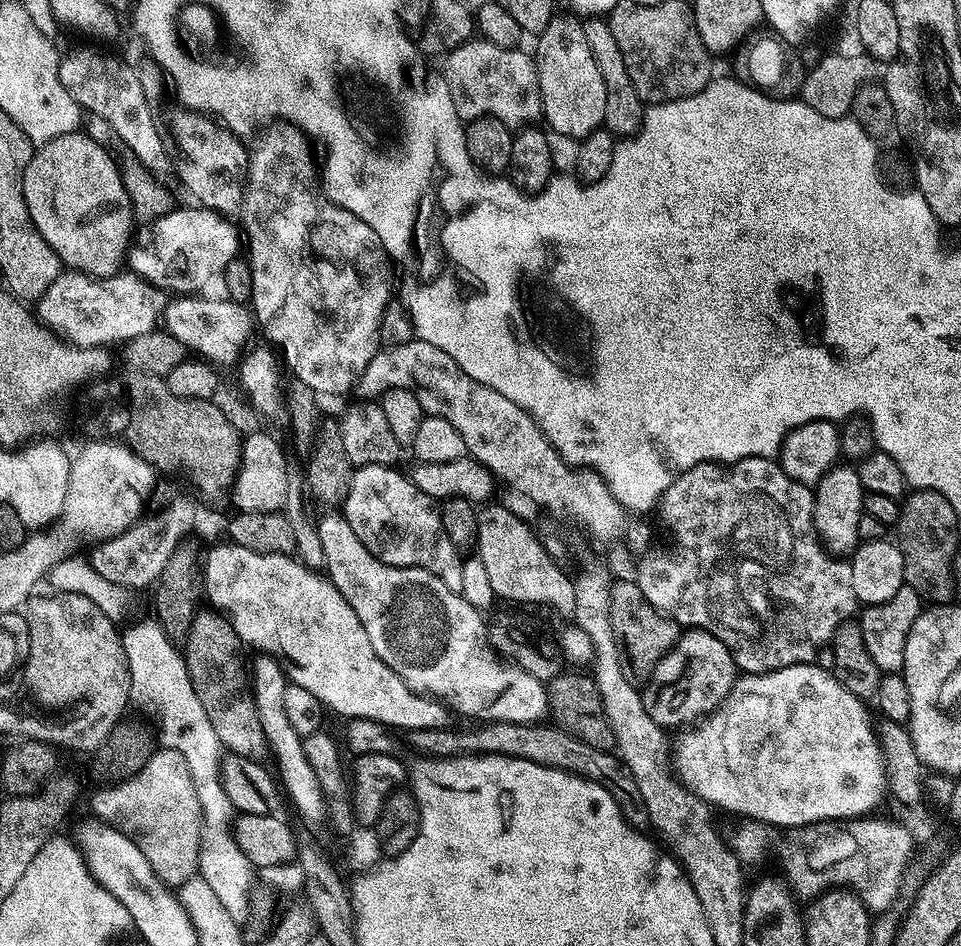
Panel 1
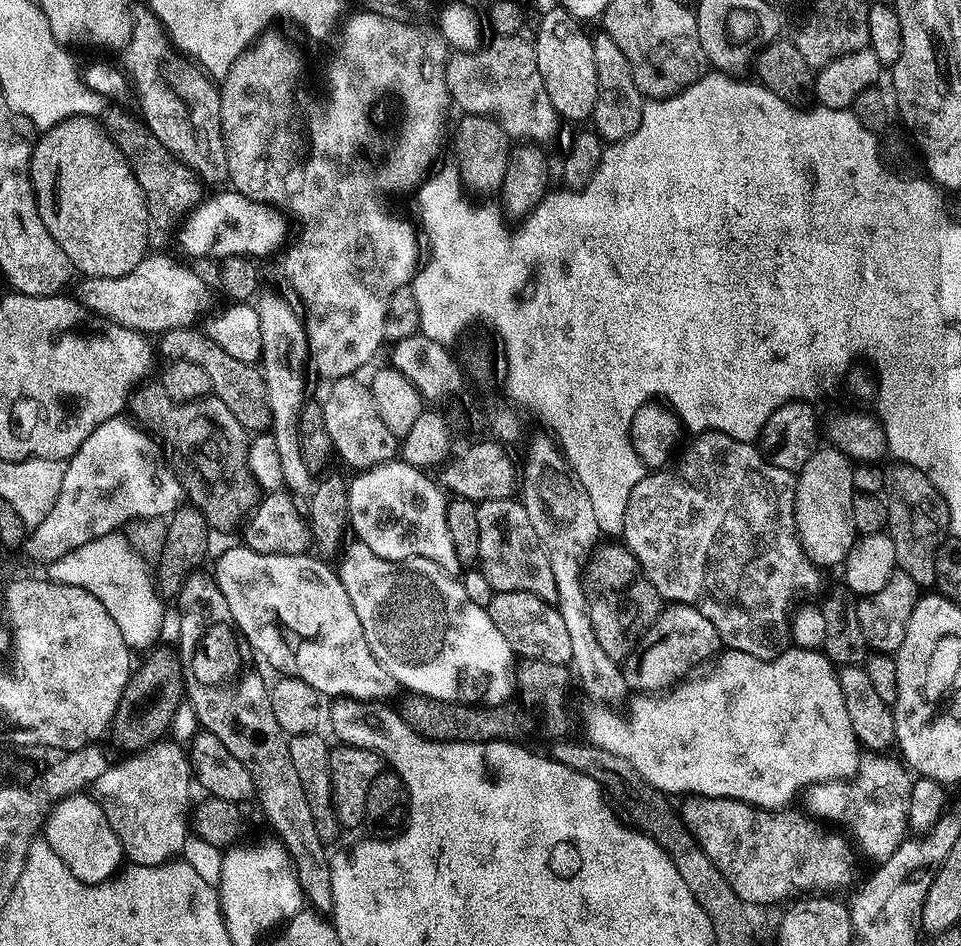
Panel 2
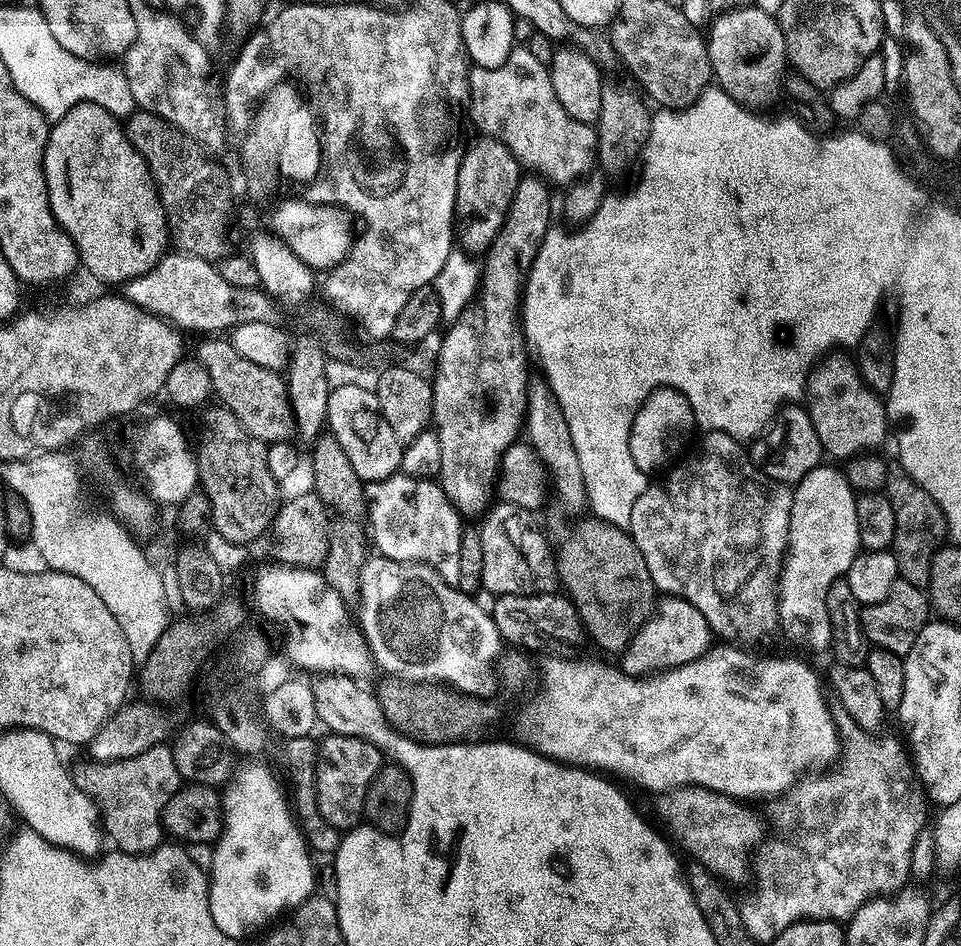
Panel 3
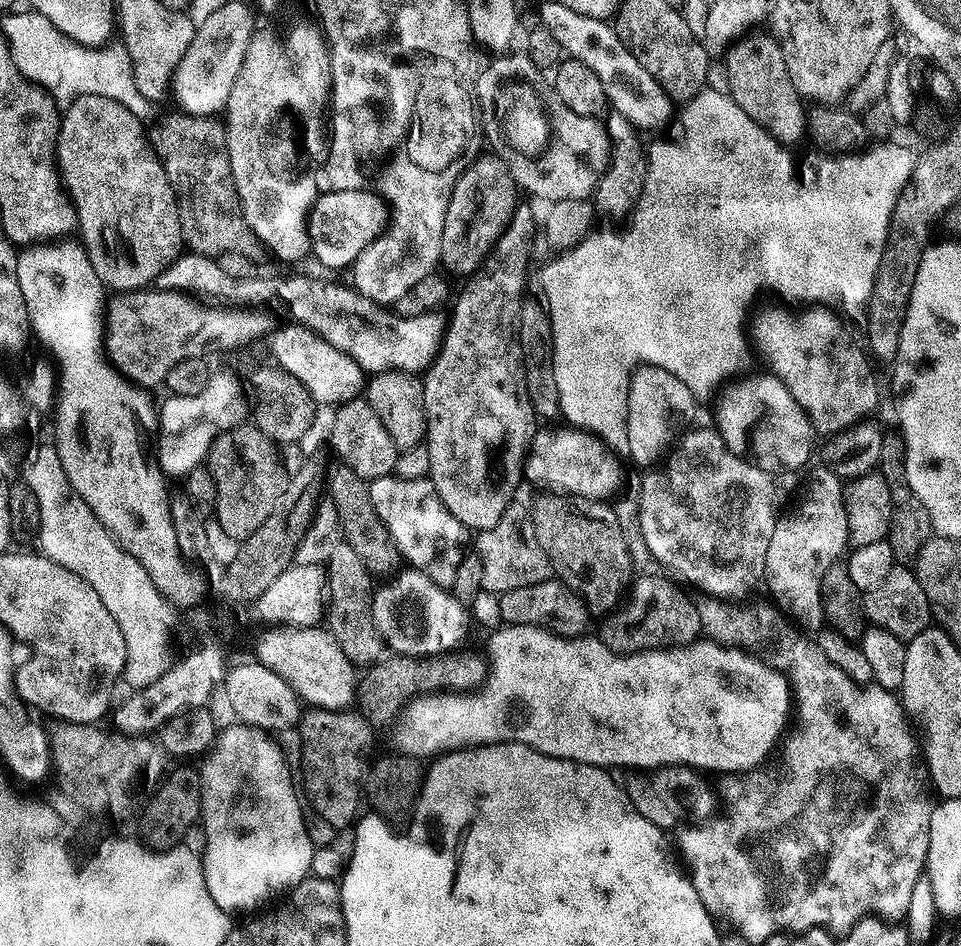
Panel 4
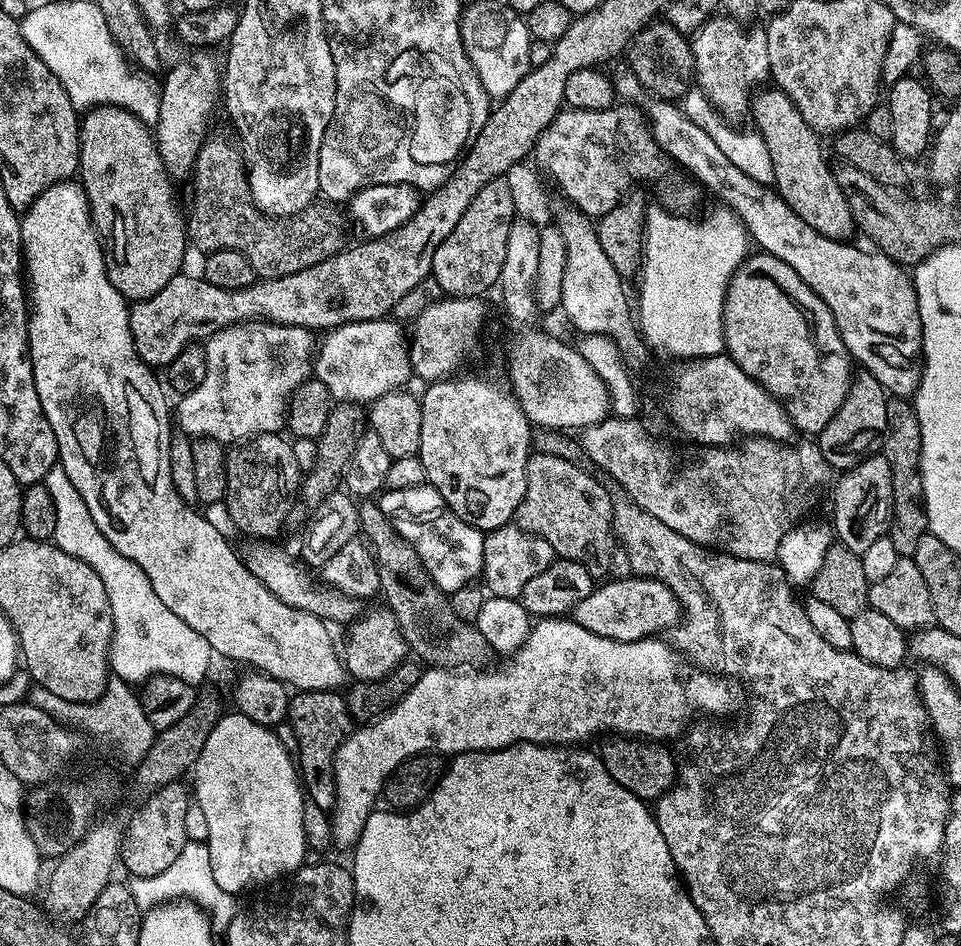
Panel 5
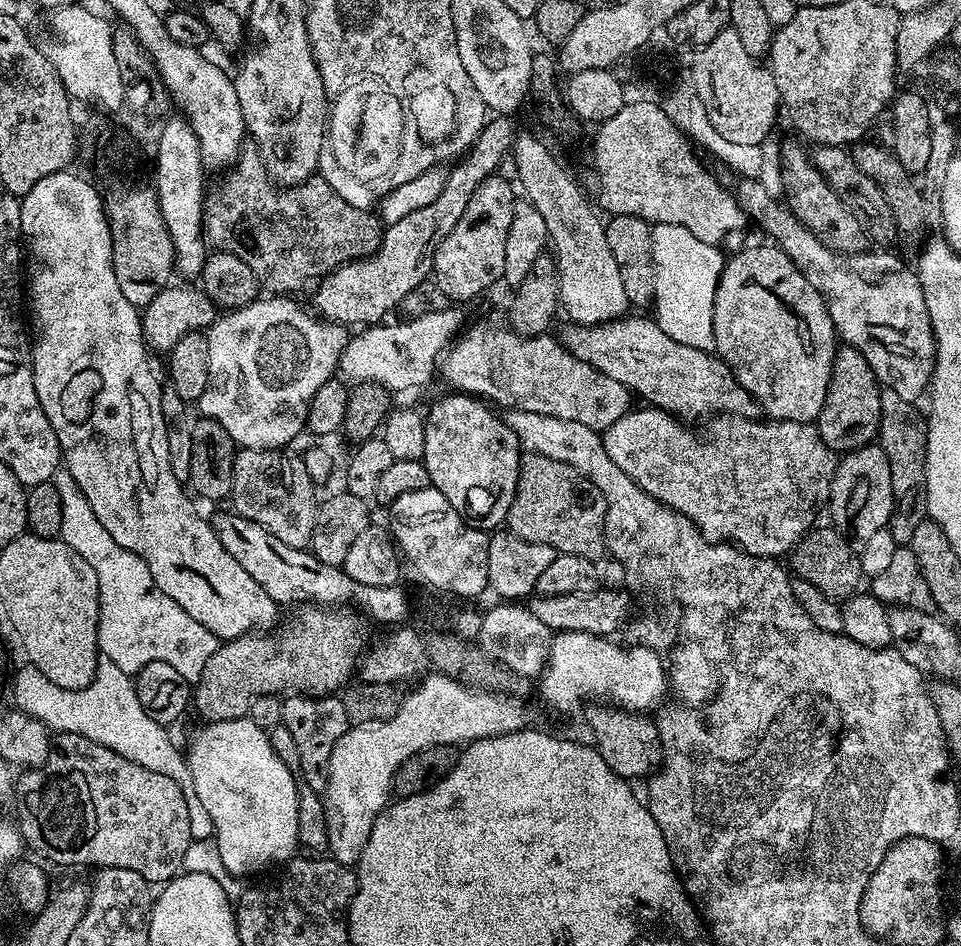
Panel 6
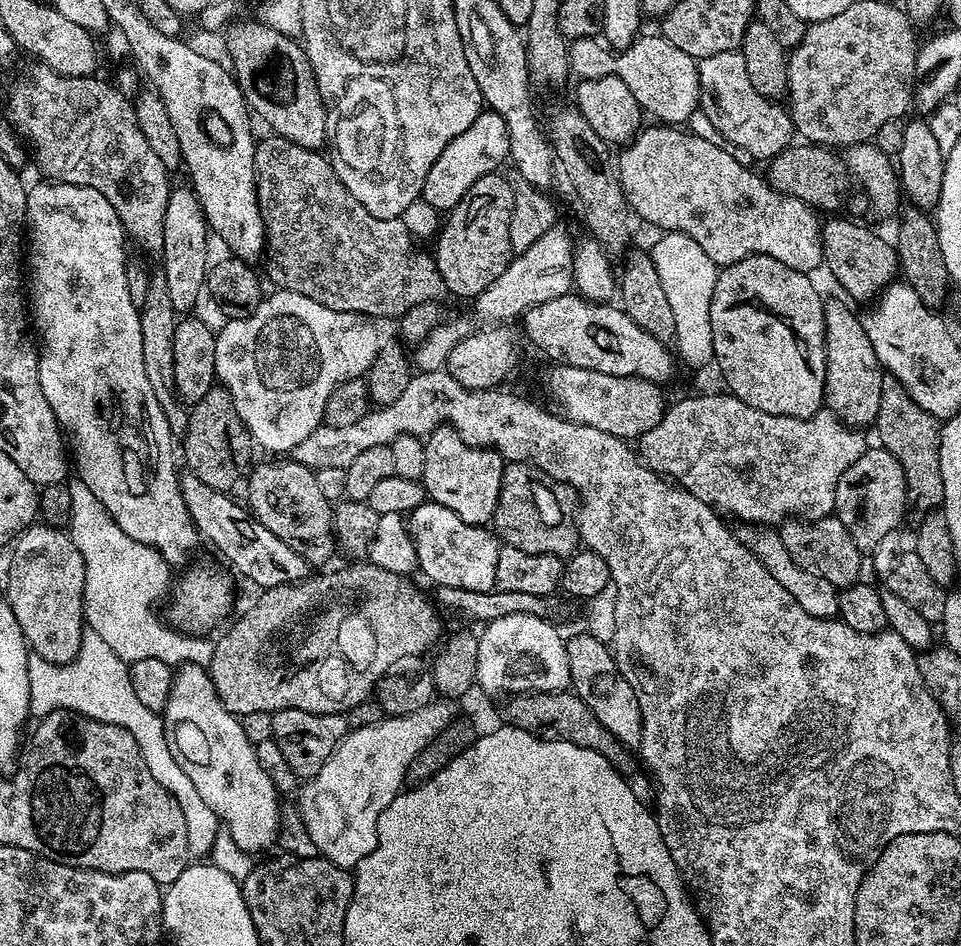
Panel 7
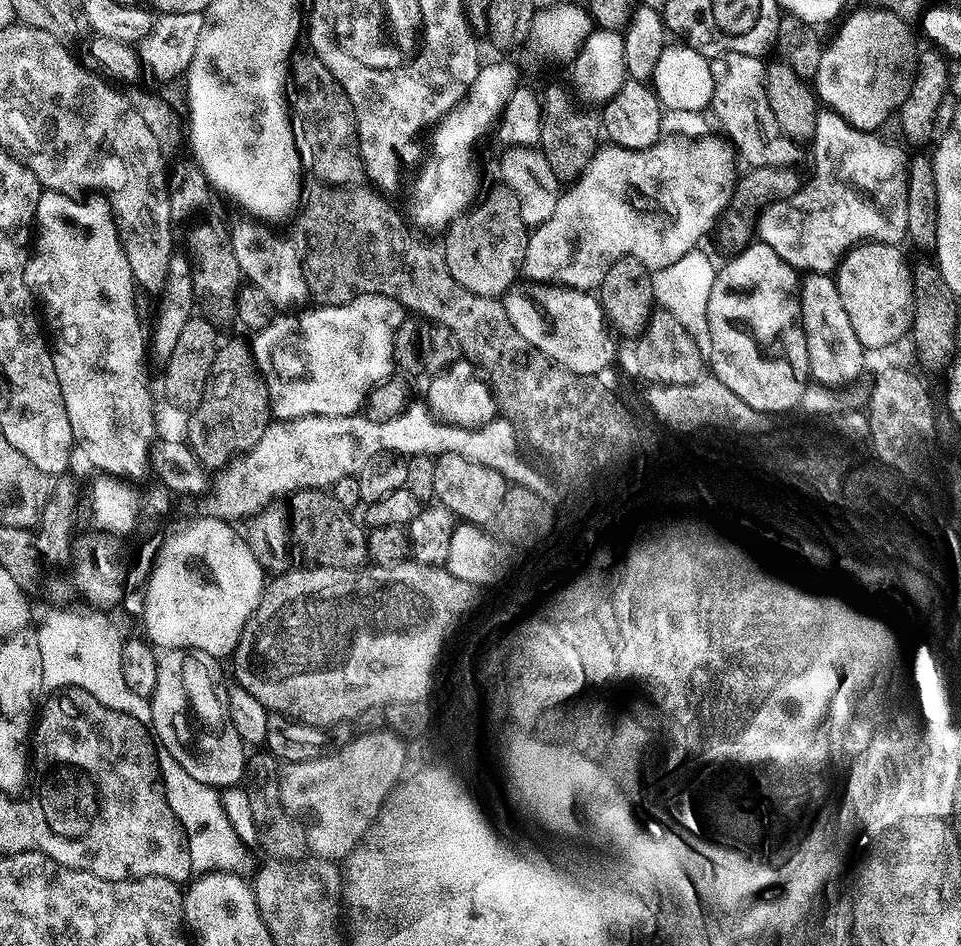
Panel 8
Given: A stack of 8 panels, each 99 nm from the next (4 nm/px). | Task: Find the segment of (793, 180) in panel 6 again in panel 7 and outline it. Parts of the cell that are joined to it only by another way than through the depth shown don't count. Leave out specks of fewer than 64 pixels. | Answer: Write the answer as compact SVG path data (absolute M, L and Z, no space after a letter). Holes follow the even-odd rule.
M836 218L825 219L820 225L823 267L832 271L833 278L853 296L853 301L871 301L881 289L897 279L900 259L896 257L896 249L874 229L856 220L832 219Z

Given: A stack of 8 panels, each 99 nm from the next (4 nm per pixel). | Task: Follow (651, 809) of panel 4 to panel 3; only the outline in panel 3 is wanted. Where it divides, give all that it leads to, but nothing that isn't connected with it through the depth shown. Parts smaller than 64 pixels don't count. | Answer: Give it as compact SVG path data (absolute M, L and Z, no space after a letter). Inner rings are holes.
M694 784L670 788L659 793L655 800L661 822L680 839L686 851L696 855L693 856L695 863L703 864L709 872L725 881L743 876L744 866L750 862L748 848L755 849L760 840L760 816L744 805L747 803L709 788L697 788Z

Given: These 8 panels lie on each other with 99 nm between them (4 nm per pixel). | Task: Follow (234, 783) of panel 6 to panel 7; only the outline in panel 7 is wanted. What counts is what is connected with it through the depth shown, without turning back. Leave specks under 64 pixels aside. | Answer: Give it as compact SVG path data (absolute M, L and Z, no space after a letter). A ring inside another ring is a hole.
M181 664L175 669L170 698L162 713L162 731L170 746L170 754L174 754L174 762L182 766L190 782L194 782L198 795L206 801L210 810L214 810L221 825L231 834L234 842L238 842L243 852L257 854L263 848L277 843L282 800L276 791L276 784L266 774L266 770L262 770L256 757L256 746L250 742L250 738L246 738L243 723L224 708L207 667Z

